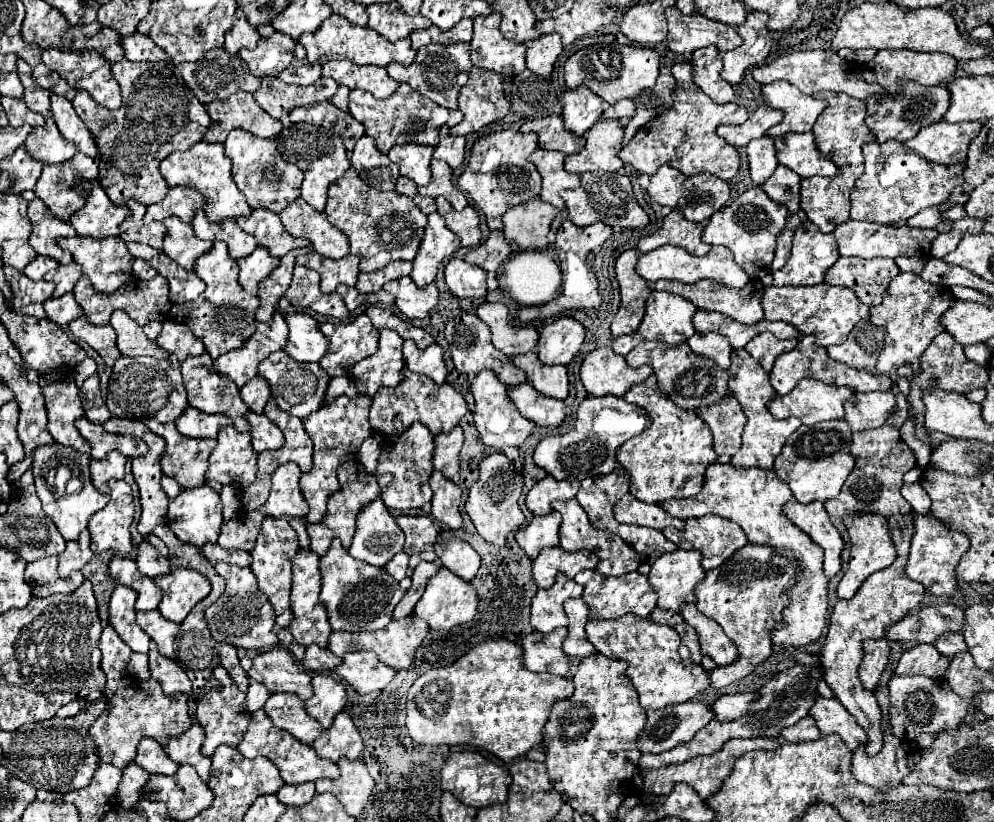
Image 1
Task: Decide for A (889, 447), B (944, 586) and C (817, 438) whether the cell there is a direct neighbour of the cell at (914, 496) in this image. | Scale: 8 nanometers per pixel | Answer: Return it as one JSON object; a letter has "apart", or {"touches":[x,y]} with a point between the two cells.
{"A":{"touches":[905,498]},"B":{"touches":[921,513]},"C":"apart"}

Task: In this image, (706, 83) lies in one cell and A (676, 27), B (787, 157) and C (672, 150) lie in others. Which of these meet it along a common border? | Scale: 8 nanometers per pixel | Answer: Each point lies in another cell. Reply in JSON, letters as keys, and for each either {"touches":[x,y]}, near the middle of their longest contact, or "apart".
{"A":{"touches":[708,46]},"B":"apart","C":{"touches":[703,90]}}

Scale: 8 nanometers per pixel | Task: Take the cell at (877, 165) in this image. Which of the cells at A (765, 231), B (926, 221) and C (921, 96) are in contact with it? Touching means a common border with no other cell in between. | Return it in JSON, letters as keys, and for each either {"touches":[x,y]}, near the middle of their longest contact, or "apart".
{"A":"apart","B":{"touches":[922,210]},"C":{"touches":[890,139]}}

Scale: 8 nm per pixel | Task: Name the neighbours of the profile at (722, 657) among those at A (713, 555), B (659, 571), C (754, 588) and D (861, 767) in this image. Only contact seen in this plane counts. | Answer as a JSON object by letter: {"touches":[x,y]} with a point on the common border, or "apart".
{"A":"apart","B":{"touches":[684,605]},"C":{"touches":[723,632]},"D":"apart"}

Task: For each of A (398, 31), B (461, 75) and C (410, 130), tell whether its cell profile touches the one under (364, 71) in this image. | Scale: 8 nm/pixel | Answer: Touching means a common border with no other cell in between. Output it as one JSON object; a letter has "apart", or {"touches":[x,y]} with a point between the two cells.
{"A":"apart","B":{"touches":[391,77]},"C":{"touches":[373,95]}}

